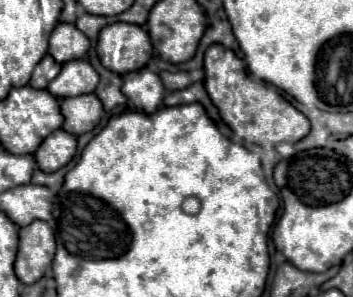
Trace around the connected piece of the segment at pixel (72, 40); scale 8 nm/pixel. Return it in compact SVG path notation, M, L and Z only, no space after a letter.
M60 22L48 39L48 53L56 62L70 62L82 58L90 46L90 40L74 24Z

